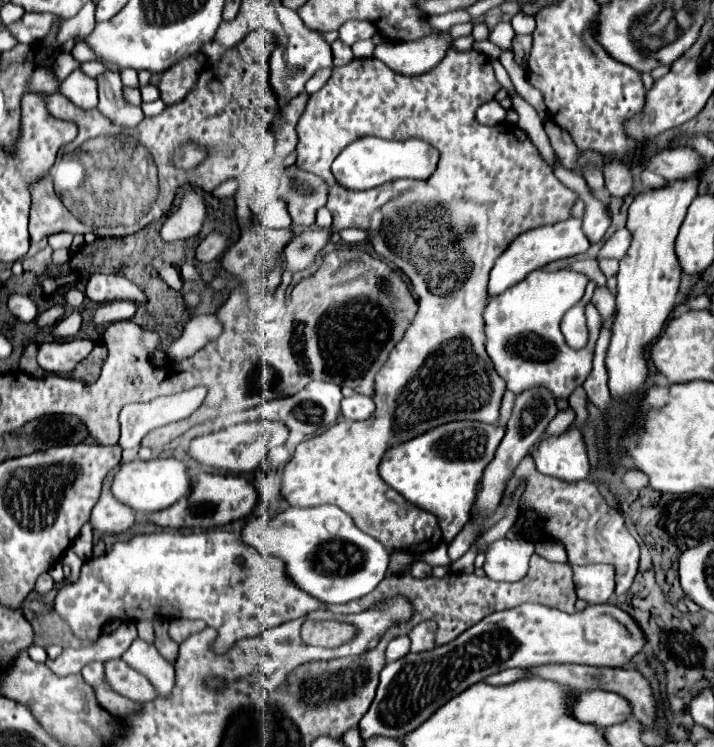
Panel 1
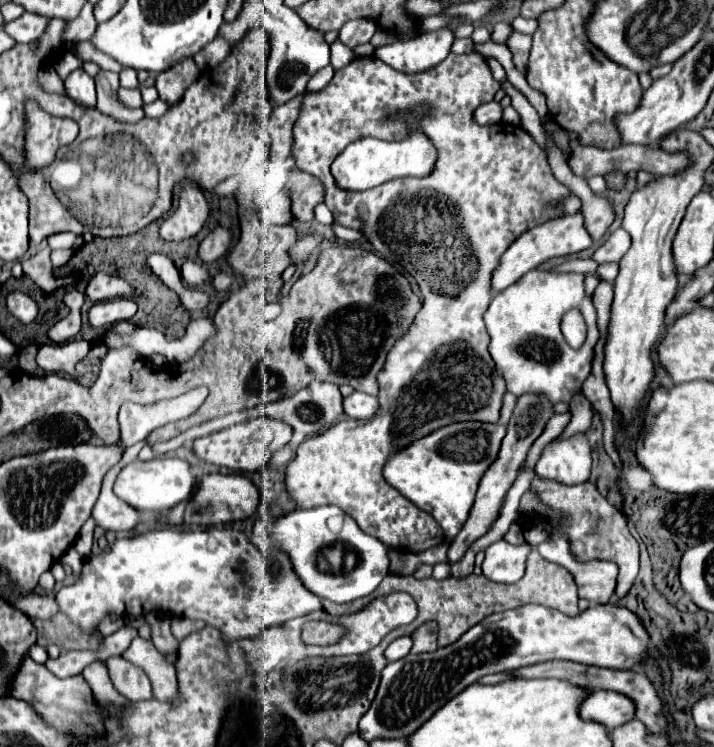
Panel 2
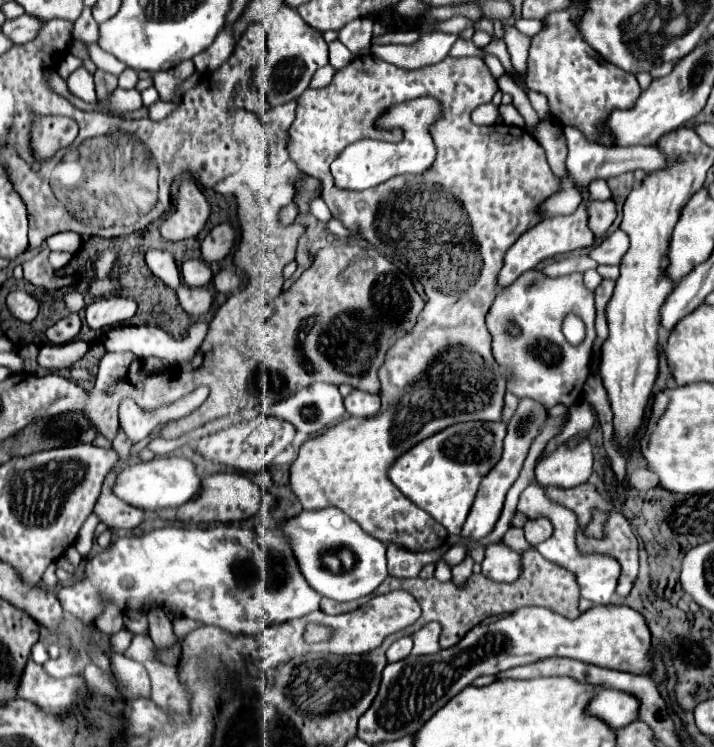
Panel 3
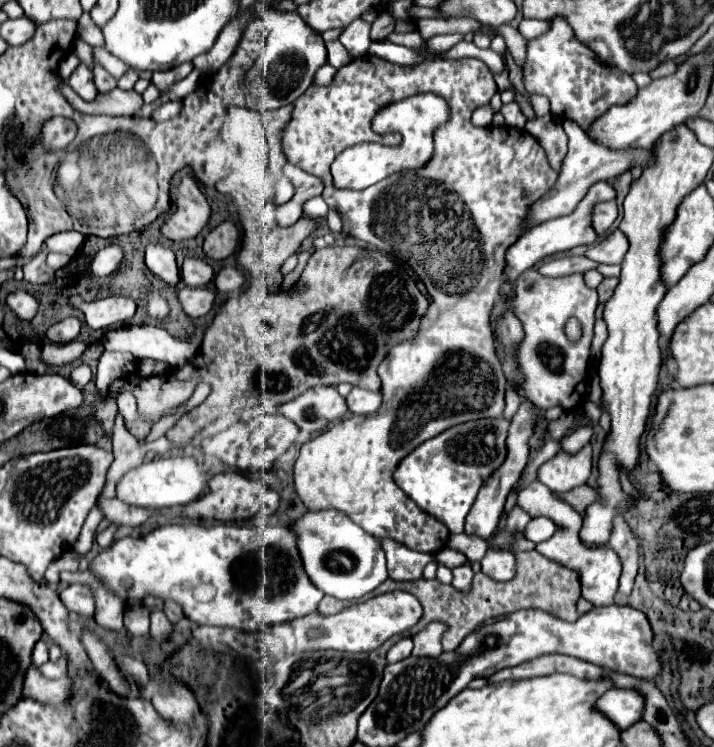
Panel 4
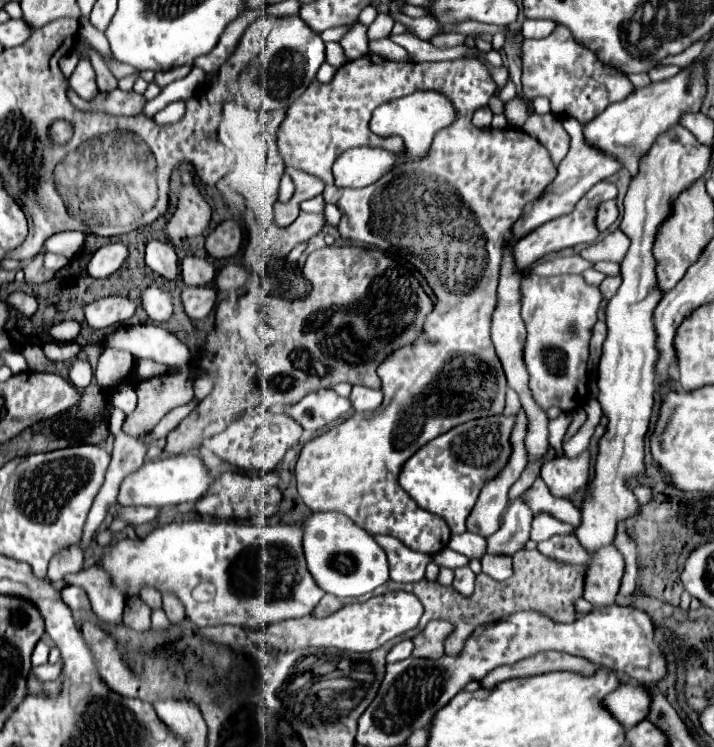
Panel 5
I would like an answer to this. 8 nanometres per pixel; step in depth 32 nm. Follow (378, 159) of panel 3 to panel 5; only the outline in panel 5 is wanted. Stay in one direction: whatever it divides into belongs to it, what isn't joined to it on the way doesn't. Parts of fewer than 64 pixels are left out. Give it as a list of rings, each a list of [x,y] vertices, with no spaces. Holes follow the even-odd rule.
[[[416,90],[410,96],[378,106],[372,114],[370,128],[382,136],[392,136],[392,134],[402,136],[406,144],[406,152],[408,152],[406,158],[420,158],[428,152],[434,134],[450,126],[454,120],[456,120],[456,108],[446,94],[436,92],[436,90]],[[352,148],[336,160],[332,172],[338,186],[362,188],[376,182],[396,162],[392,154],[380,148]]]

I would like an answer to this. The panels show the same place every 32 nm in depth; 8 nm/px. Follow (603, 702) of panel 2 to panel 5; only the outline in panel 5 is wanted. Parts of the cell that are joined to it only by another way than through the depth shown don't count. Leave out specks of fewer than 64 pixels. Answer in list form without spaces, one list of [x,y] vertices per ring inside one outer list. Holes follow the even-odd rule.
[[[626,682],[616,692],[608,694],[604,700],[604,706],[616,716],[624,728],[632,728],[648,718],[650,706],[652,706],[652,692],[638,682]]]

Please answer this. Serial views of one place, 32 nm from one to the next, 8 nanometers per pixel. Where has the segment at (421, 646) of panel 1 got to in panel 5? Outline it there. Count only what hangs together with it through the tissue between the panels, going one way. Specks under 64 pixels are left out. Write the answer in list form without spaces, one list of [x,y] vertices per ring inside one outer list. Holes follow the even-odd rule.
[[[432,620],[428,626],[412,640],[416,658],[442,658],[444,656],[444,640],[454,632],[454,624],[448,620]]]

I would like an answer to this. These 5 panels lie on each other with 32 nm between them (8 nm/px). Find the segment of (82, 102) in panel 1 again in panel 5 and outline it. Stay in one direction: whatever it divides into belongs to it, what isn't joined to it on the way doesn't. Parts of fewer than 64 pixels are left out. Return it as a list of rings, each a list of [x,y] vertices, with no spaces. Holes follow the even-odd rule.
[[[80,60],[74,74],[70,76],[70,84],[72,90],[84,98],[84,100],[92,100],[98,94],[98,86],[96,86],[96,72],[90,64],[90,60]]]

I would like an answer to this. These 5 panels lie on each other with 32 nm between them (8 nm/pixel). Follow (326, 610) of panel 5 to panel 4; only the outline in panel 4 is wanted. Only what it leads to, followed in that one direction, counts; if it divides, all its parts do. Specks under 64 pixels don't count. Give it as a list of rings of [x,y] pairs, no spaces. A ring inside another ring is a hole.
[[[324,596],[324,598],[320,600],[320,604],[318,604],[318,612],[320,612],[322,616],[326,616],[326,614],[336,614],[336,612],[340,612],[340,610],[346,608],[346,606],[350,606],[348,600],[336,600],[336,598],[332,598],[332,596]]]

